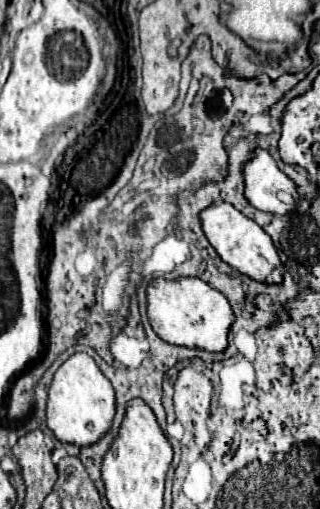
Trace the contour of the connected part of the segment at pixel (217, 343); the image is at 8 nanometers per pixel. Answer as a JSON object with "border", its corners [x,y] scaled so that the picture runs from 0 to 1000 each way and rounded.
{"border":[[[569,542],[550,550],[481,546],[463,554],[456,589],[463,633],[506,668],[656,692],[688,692],[713,680],[713,648],[731,621],[725,601],[700,578],[688,578],[638,550],[613,542]]]}

